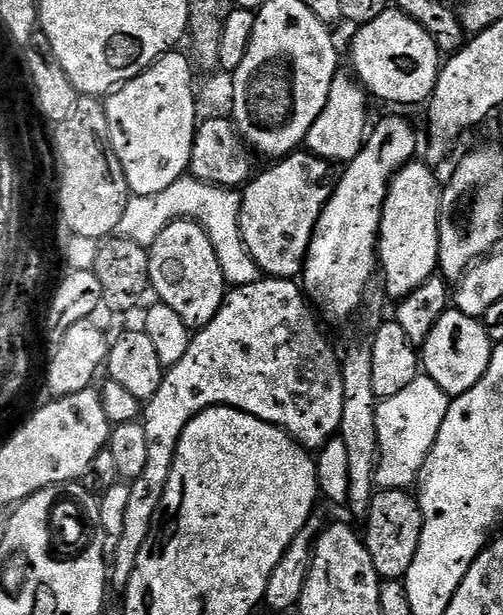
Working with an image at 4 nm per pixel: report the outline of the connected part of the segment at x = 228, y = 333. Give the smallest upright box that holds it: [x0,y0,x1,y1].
[112,277,344,592]

